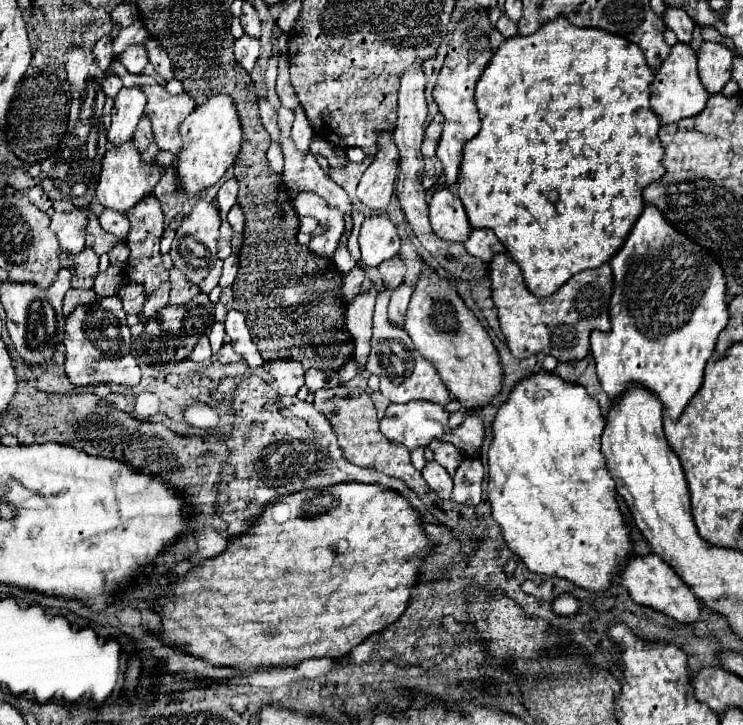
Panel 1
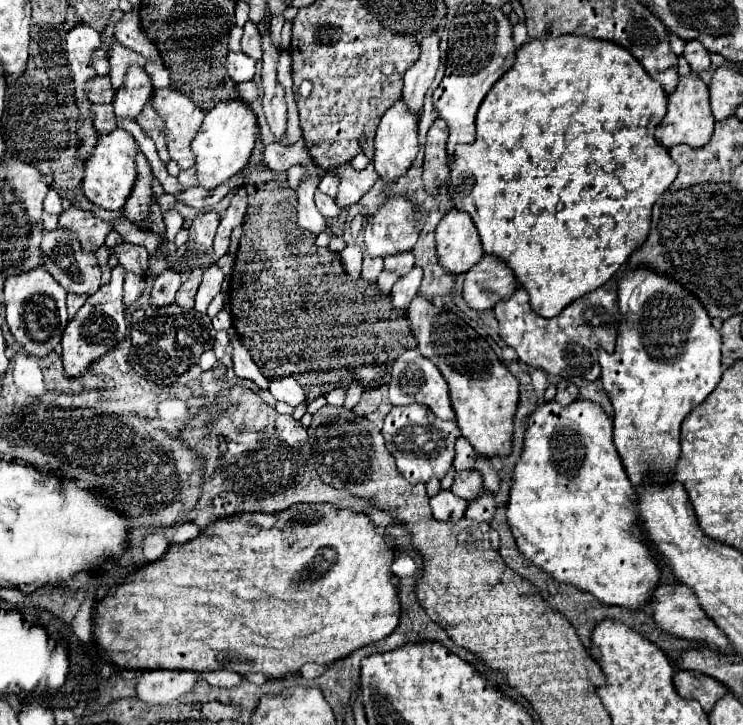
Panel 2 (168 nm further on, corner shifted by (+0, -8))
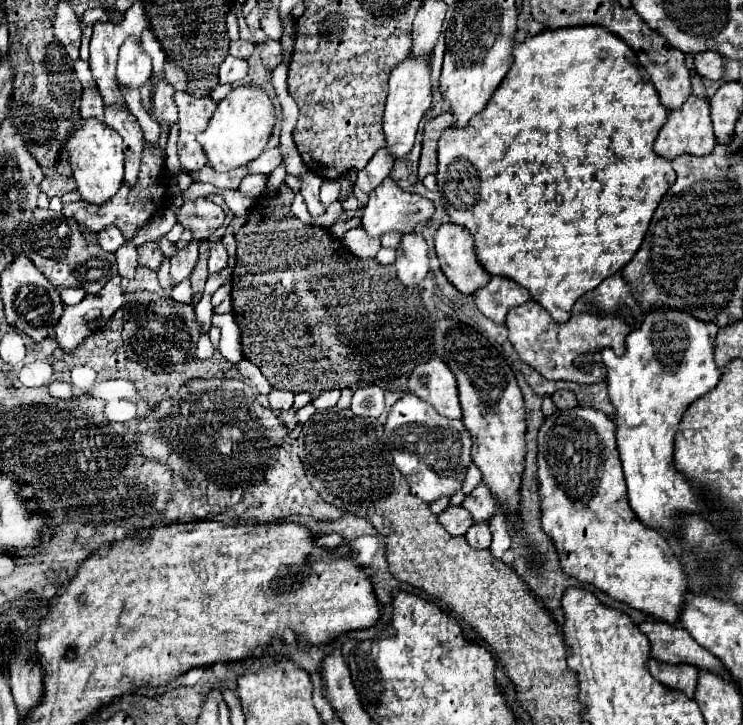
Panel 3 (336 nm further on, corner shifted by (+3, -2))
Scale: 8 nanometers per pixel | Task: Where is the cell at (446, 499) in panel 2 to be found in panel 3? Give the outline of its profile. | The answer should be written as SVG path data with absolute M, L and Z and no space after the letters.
M448 507L442 515L438 515L438 519L450 535L466 535L466 531L474 525L472 515L464 507Z

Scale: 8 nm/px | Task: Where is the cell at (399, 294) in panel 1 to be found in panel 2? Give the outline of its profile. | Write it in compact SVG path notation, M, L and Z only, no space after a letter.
M413 267L407 275L403 275L403 277L393 285L391 303L393 303L395 309L405 309L405 307L411 303L411 299L417 295L421 277L423 277L423 271L421 271L419 267Z

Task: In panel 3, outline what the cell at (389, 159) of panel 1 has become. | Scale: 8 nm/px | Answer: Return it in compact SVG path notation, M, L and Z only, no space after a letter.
M410 53L404 61L400 61L390 73L390 93L386 101L384 113L384 135L386 147L392 151L394 157L406 157L414 145L416 129L424 113L430 109L432 103L432 79L430 79L430 57L416 57Z

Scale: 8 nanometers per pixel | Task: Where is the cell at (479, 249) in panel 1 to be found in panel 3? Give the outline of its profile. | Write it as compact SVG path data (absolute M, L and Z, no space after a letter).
M492 277L484 289L478 289L474 293L478 309L494 323L506 323L508 309L518 307L530 299L532 297L528 289L516 285L512 279L506 277Z

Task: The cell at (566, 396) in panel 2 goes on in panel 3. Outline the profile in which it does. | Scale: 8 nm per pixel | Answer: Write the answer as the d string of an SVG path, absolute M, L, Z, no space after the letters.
M558 389L554 395L552 395L552 401L558 409L572 409L572 407L578 407L578 401L574 397L572 391L568 389Z

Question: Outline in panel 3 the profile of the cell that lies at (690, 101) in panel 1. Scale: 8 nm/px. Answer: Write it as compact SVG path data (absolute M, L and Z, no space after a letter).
M692 95L692 97L688 97L688 101L680 109L674 109L668 113L668 121L662 127L662 131L658 133L658 139L654 143L654 151L660 157L672 161L678 155L704 157L708 153L712 153L714 145L716 145L716 139L714 139L714 131L712 131L712 123L710 123L708 101Z

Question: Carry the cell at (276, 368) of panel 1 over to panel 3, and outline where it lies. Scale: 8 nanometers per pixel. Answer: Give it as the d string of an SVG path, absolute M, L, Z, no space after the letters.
M272 389L268 393L268 401L270 401L270 409L280 413L284 409L290 409L294 403L294 393L292 391L280 391L280 389Z

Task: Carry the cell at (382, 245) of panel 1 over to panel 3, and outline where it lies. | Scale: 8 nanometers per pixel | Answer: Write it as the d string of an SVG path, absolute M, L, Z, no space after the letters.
M386 177L372 193L370 193L370 201L362 213L362 227L366 229L368 235L372 237L380 237L386 231L400 231L400 233L410 233L414 231L422 221L428 221L434 215L434 205L420 197L420 195L412 195L406 193L398 187L398 183L390 177Z

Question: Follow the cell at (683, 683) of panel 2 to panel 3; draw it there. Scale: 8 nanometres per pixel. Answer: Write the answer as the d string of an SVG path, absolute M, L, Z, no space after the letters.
M650 659L646 667L650 675L662 685L678 689L686 693L690 699L694 697L694 691L696 691L696 667L694 665L672 665L672 663Z

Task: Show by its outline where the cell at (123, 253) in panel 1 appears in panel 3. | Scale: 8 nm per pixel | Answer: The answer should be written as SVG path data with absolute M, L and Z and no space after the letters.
M114 277L98 295L86 295L78 305L64 307L56 325L56 339L64 351L76 349L94 331L102 329L116 309L122 307L120 277Z

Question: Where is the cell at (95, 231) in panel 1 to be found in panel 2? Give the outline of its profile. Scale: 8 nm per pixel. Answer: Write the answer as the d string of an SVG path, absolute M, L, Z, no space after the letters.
M121 243L113 249L109 249L109 255L117 255L119 263L131 271L131 273L139 273L143 275L147 271L147 257L149 251L141 245L133 245L133 243Z

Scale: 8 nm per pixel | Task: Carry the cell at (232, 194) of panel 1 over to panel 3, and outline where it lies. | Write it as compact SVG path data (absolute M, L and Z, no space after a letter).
M218 241L218 243L212 243L212 249L210 249L210 259L208 259L208 269L210 273L220 273L224 267L226 267L226 261L228 261L228 253L224 249L224 245Z

